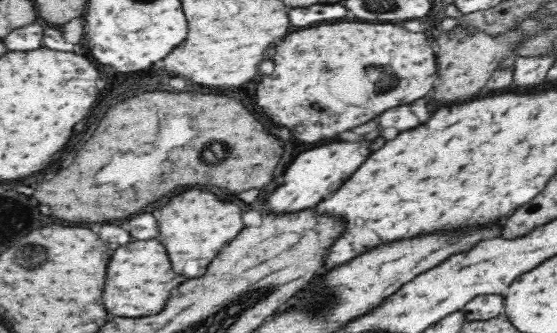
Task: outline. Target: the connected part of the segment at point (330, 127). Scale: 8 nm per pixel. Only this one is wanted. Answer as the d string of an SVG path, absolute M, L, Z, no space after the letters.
M334 23L302 29L290 33L282 43L276 45L272 61L276 71L260 81L256 91L258 107L262 107L262 111L274 123L288 127L294 137L304 143L314 143L324 137L338 135L372 121L388 109L422 99L433 89L436 84L434 81L439 79L436 55L428 45L426 35L412 33L394 23Z

